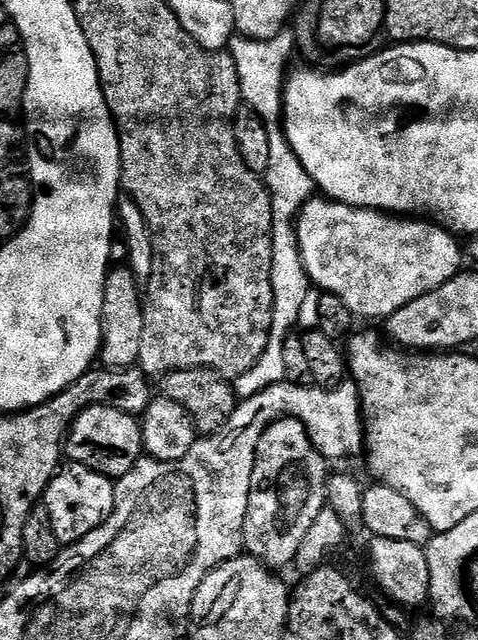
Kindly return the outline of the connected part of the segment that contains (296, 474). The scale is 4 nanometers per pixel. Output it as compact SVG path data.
M280 418L272 426L265 428L261 440L257 440L249 508L245 512L243 525L243 550L250 557L256 558L268 568L290 567L294 563L309 528L313 528L313 520L317 520L317 516L321 516L327 506L327 466L328 459L311 443L308 423L298 422L295 418Z

